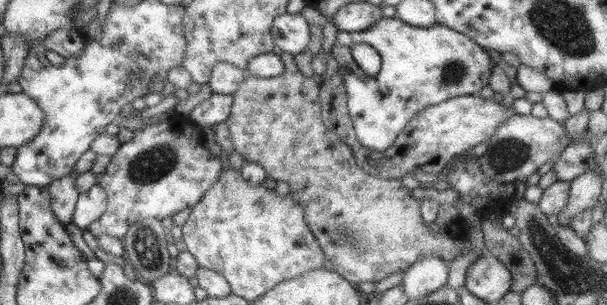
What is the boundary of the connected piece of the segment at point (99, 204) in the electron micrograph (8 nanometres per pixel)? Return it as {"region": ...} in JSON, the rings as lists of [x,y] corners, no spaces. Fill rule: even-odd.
{"region":[[[97,183],[88,191],[78,194],[71,223],[78,229],[84,230],[88,225],[104,213],[106,208],[106,195]]]}

